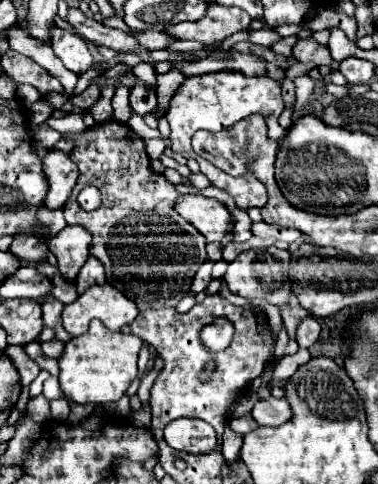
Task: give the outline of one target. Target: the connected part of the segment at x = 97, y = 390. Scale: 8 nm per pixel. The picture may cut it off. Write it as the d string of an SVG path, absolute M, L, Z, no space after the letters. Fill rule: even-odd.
M98 319L90 323L90 329L84 335L72 337L64 351L62 357L58 357L58 367L60 367L60 389L66 399L74 403L112 403L118 401L130 381L138 377L138 351L142 349L142 341L132 335L124 333L114 333L106 329Z

